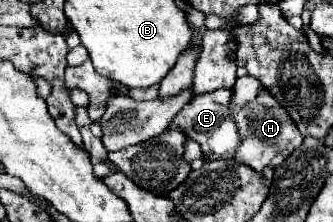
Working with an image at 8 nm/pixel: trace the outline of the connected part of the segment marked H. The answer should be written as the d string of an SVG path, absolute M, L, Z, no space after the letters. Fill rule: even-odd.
M250 75L236 79L232 87L230 115L234 117L240 133L240 147L234 153L234 161L244 163L254 171L262 171L266 167L280 167L284 159L304 141L296 123L292 123L288 111L284 111L284 107L280 107L280 103L270 95L270 91Z

